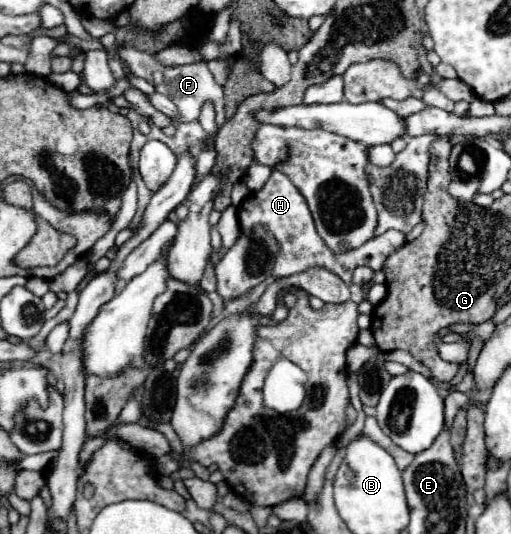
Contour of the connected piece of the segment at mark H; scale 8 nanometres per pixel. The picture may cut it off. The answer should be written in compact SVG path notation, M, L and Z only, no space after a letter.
M273 169L271 177L267 179L267 183L259 191L251 193L239 205L237 215L239 215L241 231L251 231L257 223L261 223L261 225L269 227L269 231L281 243L281 251L279 251L275 267L273 267L273 275L275 277L289 277L289 275L295 275L299 271L305 271L307 267L323 265L329 271L333 271L335 275L339 275L345 283L351 283L351 273L353 273L355 267L367 265L373 271L379 271L383 267L385 259L405 243L405 235L403 233L399 233L399 231L387 231L387 233L383 233L379 237L373 237L369 243L361 245L359 249L345 251L345 253L339 253L339 255L333 253L333 251L329 251L329 247L325 247L323 239L315 231L313 217L311 217L311 211L307 207L305 197L291 183L291 179L285 173L277 171L277 169Z

